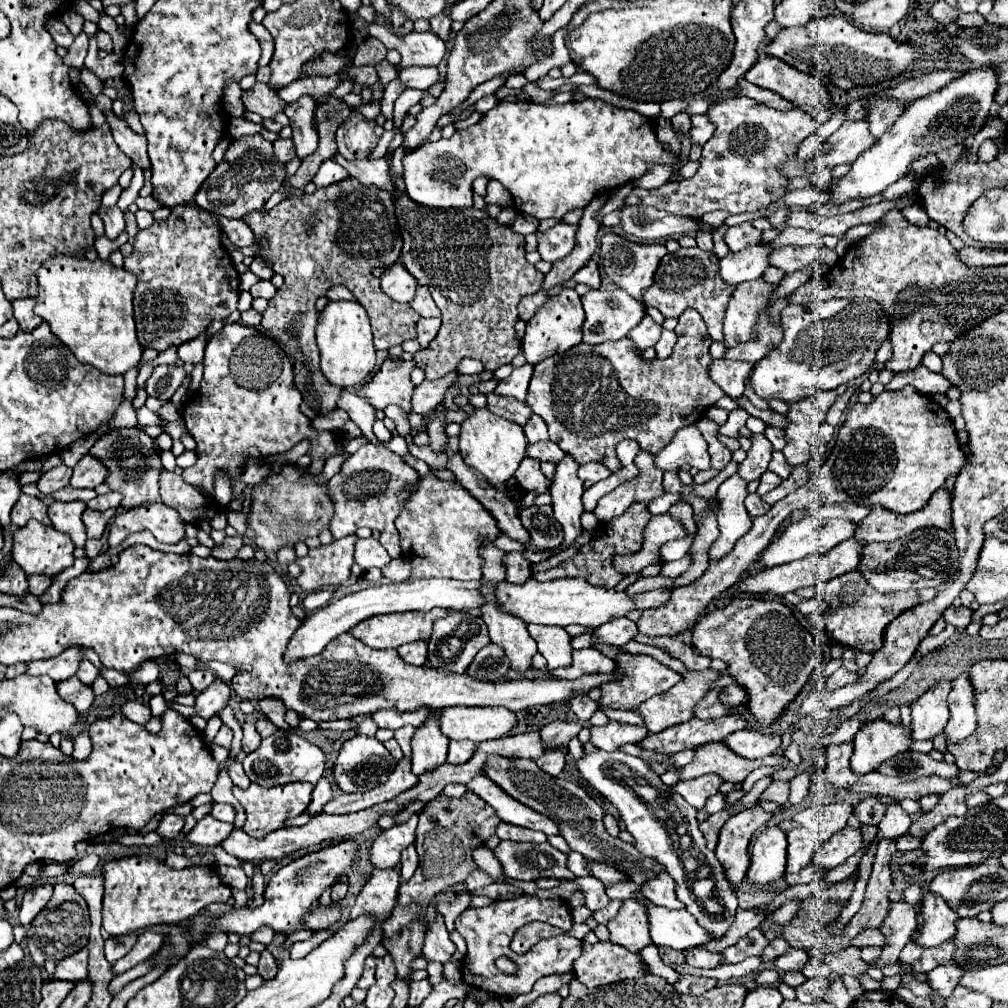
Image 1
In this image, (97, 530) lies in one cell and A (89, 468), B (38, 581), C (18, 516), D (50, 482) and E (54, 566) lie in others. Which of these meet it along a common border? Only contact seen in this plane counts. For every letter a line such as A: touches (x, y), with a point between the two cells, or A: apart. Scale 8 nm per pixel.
A: apart
B: apart
C: apart
D: apart
E: apart

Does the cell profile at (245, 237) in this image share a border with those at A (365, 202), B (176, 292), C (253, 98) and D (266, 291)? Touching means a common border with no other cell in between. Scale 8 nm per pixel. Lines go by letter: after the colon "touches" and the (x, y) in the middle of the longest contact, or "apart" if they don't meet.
A: touches (250, 228)
B: touches (219, 224)
C: apart
D: apart

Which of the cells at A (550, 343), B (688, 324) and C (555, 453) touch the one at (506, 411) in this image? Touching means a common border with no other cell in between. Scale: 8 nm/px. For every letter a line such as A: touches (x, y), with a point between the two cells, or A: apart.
A: apart
B: touches (529, 406)
C: apart

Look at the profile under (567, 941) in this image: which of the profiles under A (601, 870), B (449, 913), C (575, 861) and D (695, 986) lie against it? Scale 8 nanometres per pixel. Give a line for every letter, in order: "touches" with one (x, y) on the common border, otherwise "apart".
A: apart
B: touches (459, 915)
C: apart
D: apart

